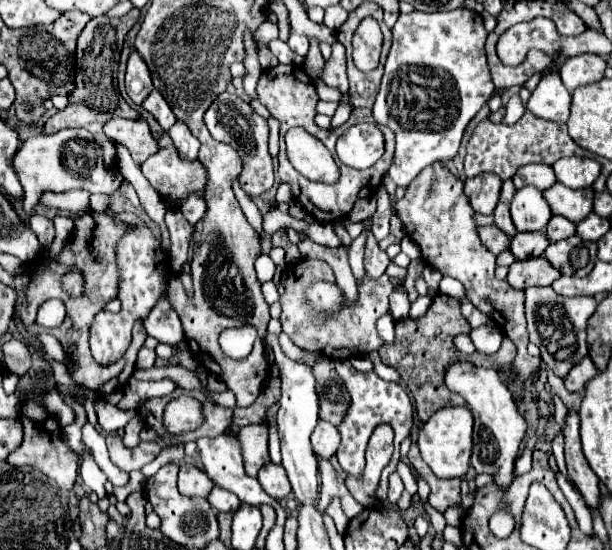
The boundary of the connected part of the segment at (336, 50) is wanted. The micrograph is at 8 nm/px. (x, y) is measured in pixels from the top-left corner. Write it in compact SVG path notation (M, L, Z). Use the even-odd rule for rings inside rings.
M339 41L333 43L333 55L325 65L323 81L329 87L339 89L341 93L345 93L349 87L349 79L347 79L347 71L345 71L345 47Z

